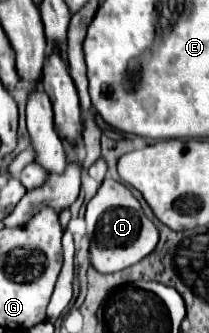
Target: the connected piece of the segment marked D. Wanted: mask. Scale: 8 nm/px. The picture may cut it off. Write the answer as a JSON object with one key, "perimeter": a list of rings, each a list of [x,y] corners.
{"perimeter":[[[105,177],[97,195],[87,203],[85,221],[91,237],[91,263],[99,273],[115,273],[135,265],[147,257],[159,241],[157,227],[145,217],[139,201],[123,183],[111,177]]]}

